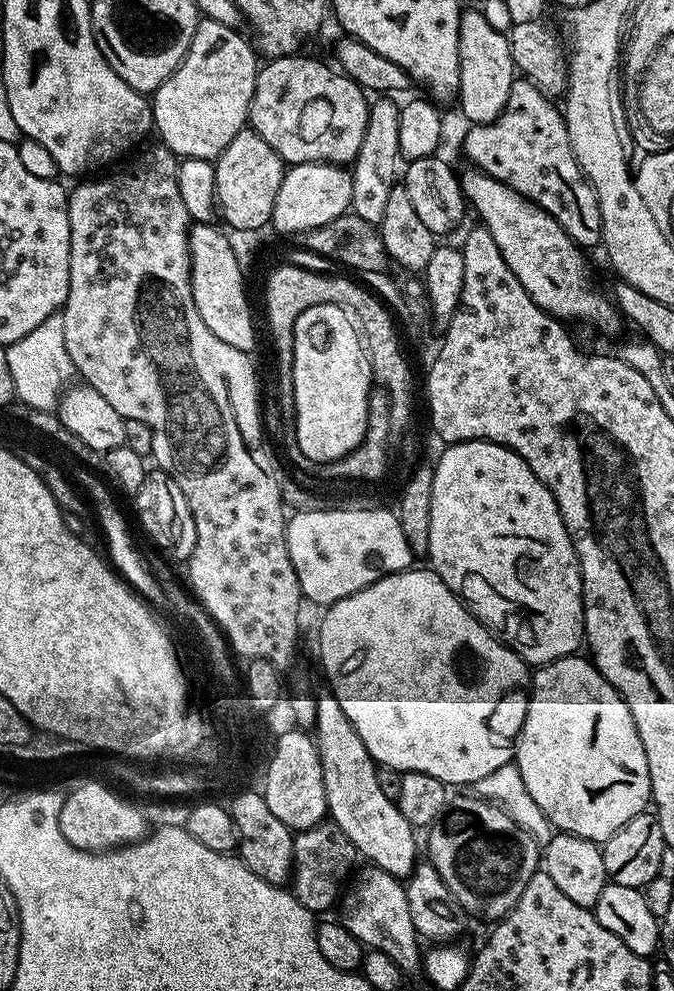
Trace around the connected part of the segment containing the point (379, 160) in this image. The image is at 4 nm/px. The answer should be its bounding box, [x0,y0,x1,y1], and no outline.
[350,94,402,225]

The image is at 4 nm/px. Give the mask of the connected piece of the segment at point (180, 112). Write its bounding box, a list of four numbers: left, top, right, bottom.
[150,19,258,161]

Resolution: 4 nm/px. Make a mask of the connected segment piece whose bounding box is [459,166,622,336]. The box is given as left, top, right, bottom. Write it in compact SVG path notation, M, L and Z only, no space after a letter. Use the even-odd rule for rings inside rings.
M475 166L465 169L465 172L459 173L464 199L471 207L472 204L476 207L479 223L490 230L498 250L502 250L502 258L506 258L506 266L510 266L514 278L526 286L526 294L534 298L543 312L549 312L561 321L577 320L580 324L593 324L598 331L614 335L622 325L620 309L592 285L592 276L588 273L585 253L580 245L572 241L559 222L533 200L528 200Z

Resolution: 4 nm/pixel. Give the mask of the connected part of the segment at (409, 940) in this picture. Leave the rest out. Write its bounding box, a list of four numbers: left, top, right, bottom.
[339,868,422,974]

